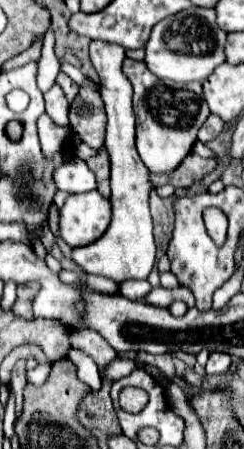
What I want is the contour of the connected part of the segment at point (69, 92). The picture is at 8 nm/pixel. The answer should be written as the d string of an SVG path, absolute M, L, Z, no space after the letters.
M59 73L59 75L57 75L57 79L55 79L55 83L63 89L63 93L67 95L67 99L69 99L69 101L73 101L73 99L75 99L75 95L77 95L79 87L77 87L77 83L73 83L65 73Z

